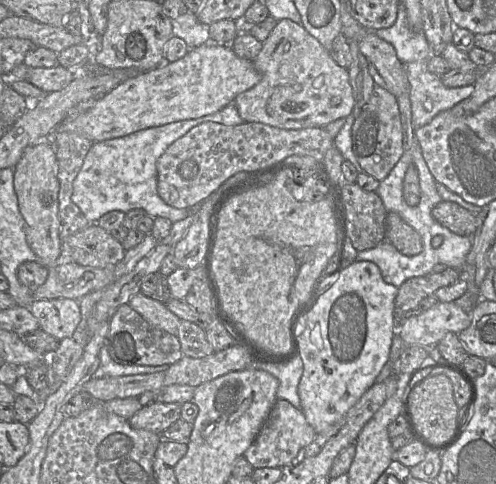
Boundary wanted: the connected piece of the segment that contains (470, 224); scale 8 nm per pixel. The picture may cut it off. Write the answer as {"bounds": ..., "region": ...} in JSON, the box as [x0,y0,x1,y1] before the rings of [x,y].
{"bounds":[432,202,477,237],"region":[[[454,202],[438,203],[432,209],[432,216],[440,225],[460,236],[472,237],[477,229],[476,215]]]}

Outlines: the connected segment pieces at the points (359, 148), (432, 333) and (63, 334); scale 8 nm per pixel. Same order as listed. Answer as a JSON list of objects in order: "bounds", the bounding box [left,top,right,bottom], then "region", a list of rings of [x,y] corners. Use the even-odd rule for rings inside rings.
[{"bounds":[351,84,404,182],"region":[[[375,84],[369,100],[360,109],[351,128],[352,151],[363,171],[381,182],[404,153],[402,127],[396,97]]]},{"bounds":[396,301,471,348],"region":[[[438,301],[429,310],[396,324],[396,333],[406,346],[434,348],[446,333],[458,334],[470,323],[471,314],[463,311],[455,302]]]},{"bounds":[29,299,81,341],"region":[[[35,299],[29,310],[37,318],[40,329],[59,341],[71,337],[81,320],[79,302],[74,299]]]}]

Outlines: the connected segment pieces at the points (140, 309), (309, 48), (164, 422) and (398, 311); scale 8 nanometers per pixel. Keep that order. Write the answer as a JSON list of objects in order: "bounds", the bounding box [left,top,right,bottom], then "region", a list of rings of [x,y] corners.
[{"bounds":[129,292,181,336],"region":[[[139,292],[130,299],[129,305],[153,326],[177,336],[181,319],[165,303]]]},{"bounds":[233,19,354,130],"region":[[[290,19],[277,21],[253,64],[261,75],[260,81],[249,90],[238,94],[233,101],[244,122],[258,122],[280,129],[298,130],[325,127],[337,119],[345,119],[352,113],[354,99],[348,69],[340,67],[330,52],[301,24]]]},{"bounds":[128,402,182,435],"region":[[[152,402],[141,408],[128,421],[136,430],[147,430],[162,435],[178,419],[182,404]]]},{"bounds":[394,267,459,320],"region":[[[447,267],[439,273],[430,273],[406,280],[398,287],[398,294],[394,301],[395,320],[416,308],[423,299],[432,296],[439,288],[453,285],[459,279],[459,270]]]}]

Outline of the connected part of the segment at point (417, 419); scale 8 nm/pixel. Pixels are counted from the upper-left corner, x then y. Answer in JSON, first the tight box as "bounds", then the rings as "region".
{"bounds":[409,374,460,442],"region":[[[436,374],[420,382],[411,393],[409,407],[416,429],[430,442],[446,442],[455,434],[460,407],[455,402],[452,382],[447,376]]]}

